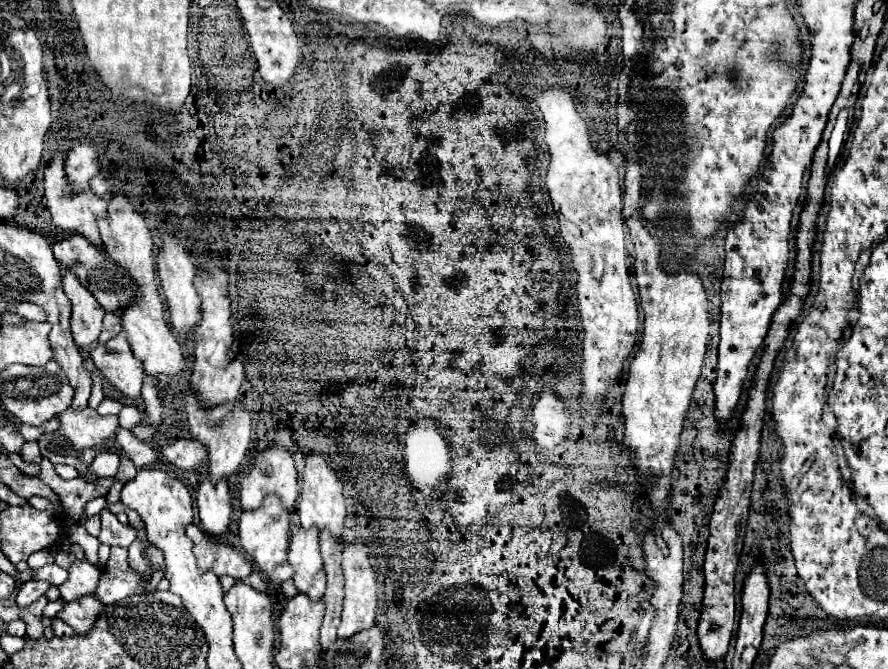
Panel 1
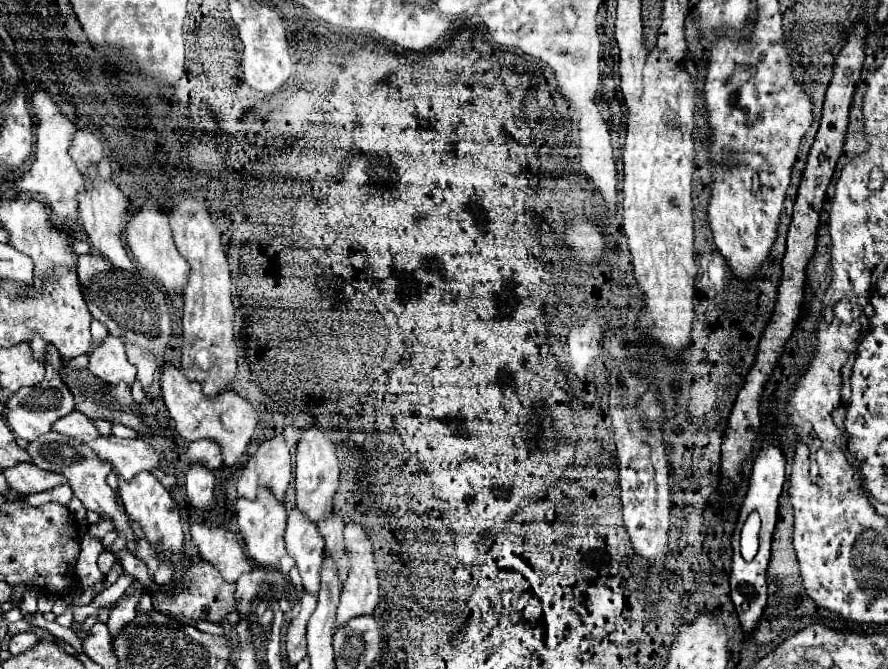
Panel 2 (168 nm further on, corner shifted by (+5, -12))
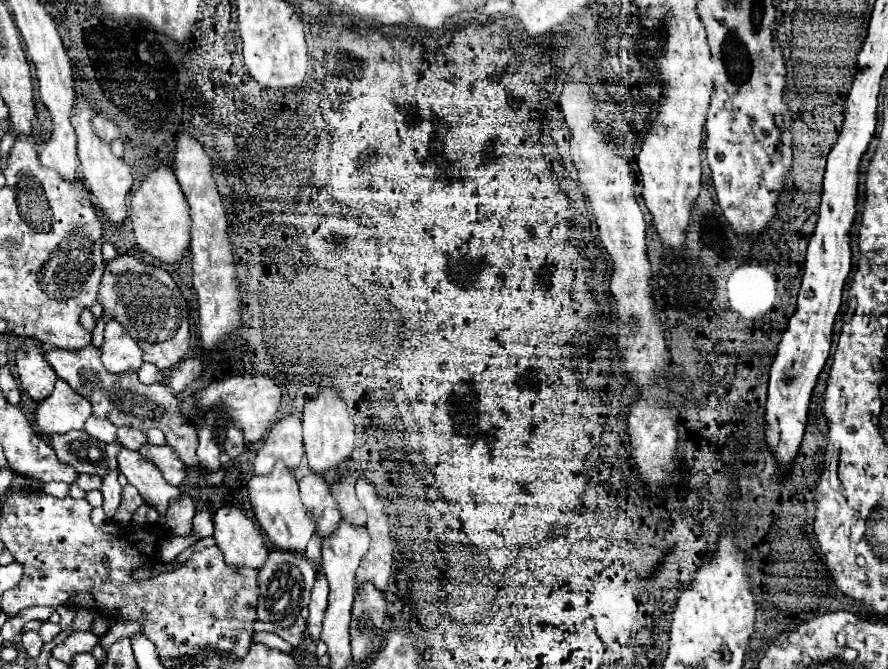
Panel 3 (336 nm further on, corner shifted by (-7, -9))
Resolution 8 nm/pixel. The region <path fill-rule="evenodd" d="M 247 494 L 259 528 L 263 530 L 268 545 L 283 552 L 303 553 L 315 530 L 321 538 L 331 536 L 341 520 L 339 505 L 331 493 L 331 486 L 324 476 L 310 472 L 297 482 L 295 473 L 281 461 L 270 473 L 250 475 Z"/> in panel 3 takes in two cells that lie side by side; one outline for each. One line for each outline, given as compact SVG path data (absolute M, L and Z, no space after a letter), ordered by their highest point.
M277 460L270 473L252 474L250 477L252 479L246 481L247 494L268 545L283 552L303 553L316 530L316 524L310 519L309 507L303 505L295 473L283 461Z
M310 472L299 482L303 505L310 510L310 519L316 524L321 538L331 536L341 520L339 505L331 493L331 486L324 476Z

